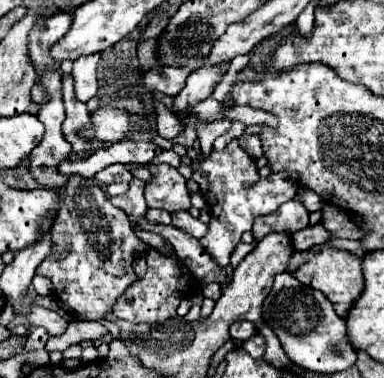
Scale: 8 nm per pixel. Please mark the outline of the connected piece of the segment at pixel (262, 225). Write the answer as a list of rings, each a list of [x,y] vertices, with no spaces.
[[[286,202],[284,206],[280,206],[276,212],[268,214],[268,216],[258,216],[254,220],[254,240],[262,240],[264,236],[268,236],[270,232],[296,232],[306,228],[308,222],[308,212],[302,204],[298,202]]]

